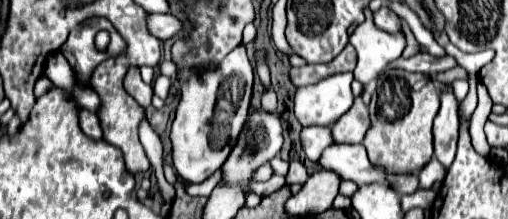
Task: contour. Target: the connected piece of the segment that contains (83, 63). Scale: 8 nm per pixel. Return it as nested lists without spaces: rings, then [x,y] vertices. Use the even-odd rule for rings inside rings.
[[[86,21],[74,27],[74,31],[68,35],[68,41],[60,47],[60,53],[70,63],[76,81],[82,87],[90,87],[90,77],[98,63],[122,55],[126,51],[126,41],[122,35],[114,31],[114,25],[110,21]],[[106,29],[110,33],[110,45],[106,51],[98,51],[94,47],[94,37],[98,31]]]

